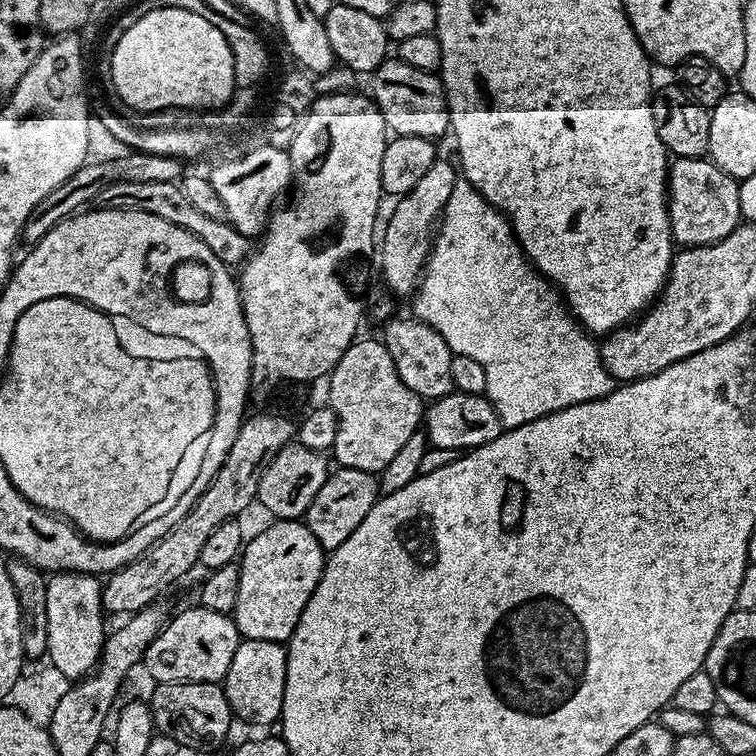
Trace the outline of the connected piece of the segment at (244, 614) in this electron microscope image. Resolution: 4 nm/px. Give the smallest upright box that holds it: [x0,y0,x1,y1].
[234,519,325,642]

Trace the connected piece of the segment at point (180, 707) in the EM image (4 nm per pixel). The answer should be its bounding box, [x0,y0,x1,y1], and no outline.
[152,682,234,750]

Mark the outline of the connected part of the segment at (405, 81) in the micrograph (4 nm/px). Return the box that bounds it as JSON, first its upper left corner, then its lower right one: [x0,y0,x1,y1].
[370,58,449,141]

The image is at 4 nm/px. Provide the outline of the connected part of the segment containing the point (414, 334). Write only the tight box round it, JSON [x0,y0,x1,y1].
[382,318,454,402]

